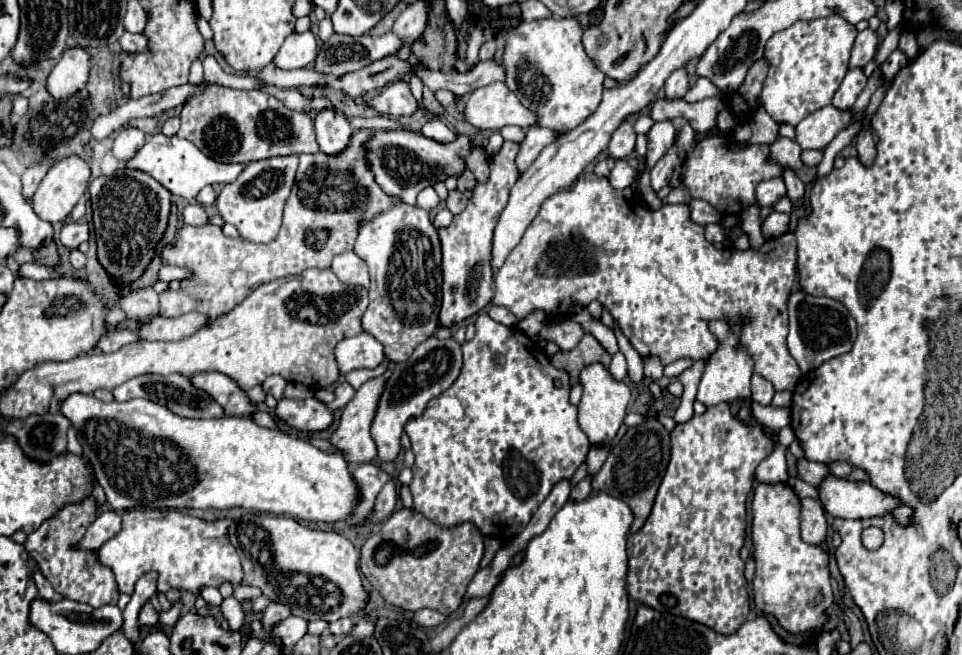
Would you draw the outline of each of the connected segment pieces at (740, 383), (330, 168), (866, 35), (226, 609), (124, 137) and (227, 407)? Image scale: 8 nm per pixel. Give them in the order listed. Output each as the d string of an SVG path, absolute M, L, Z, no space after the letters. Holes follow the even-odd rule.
M725 318L711 320L709 322L709 330L717 338L719 346L709 356L709 360L705 364L705 370L703 370L703 376L701 376L701 384L699 384L699 392L697 392L697 400L703 402L705 406L715 406L715 404L721 404L721 402L731 404L733 400L749 400L751 398L753 360L747 354L745 346L739 342L739 334L731 328L729 320L725 320ZM735 346L737 346L737 350L735 350Z
M359 130L353 134L349 148L339 156L327 156L327 154L301 154L299 156L299 170L295 174L295 186L291 188L291 194L287 198L287 206L283 210L283 226L279 230L279 236L269 244L253 244L243 238L227 238L219 226L189 226L185 224L175 242L163 246L161 258L165 264L171 266L183 266L191 270L191 278L181 280L179 290L165 290L159 294L159 316L163 318L175 318L183 316L187 312L199 310L201 314L207 314L209 322L213 322L219 314L231 312L247 294L251 294L257 286L299 274L307 268L329 268L333 256L343 254L347 250L353 250L353 242L357 238L357 220L369 220L377 216L379 212L391 208L393 204L399 204L397 198L387 196L377 182L373 180L373 174L365 162L365 140L371 136L371 130Z
M863 30L857 34L855 38L855 46L851 50L851 60L849 60L849 70L853 70L855 66L859 68L865 68L865 64L869 60L875 58L875 52L877 52L877 34L873 30Z
M233 596L231 598L225 598L223 604L221 604L221 612L223 612L225 620L229 622L229 630L231 632L239 632L239 628L243 624L243 618L245 618L243 606L239 604L239 600L235 600Z
M123 128L117 136L115 136L115 142L113 142L113 156L119 160L119 162L127 162L127 158L133 158L143 142L145 142L145 134L137 128Z
M207 372L207 374L195 374L189 380L195 388L205 390L209 396L213 396L223 406L227 416L249 416L257 410L249 402L247 394L225 374Z

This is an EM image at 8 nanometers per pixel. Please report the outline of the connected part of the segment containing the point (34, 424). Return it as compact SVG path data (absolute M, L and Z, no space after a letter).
M33 414L23 420L11 420L5 432L19 440L19 446L29 458L49 462L67 450L69 424L63 414Z

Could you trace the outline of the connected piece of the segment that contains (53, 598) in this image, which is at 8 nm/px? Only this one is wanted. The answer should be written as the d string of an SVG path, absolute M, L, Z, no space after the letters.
M41 570L35 572L35 584L37 584L37 590L39 590L39 596L47 602L59 602L63 596L59 592L53 590L53 586L47 582L47 578L41 574Z

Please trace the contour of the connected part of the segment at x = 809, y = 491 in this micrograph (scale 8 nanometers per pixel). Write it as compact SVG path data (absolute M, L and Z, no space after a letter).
M789 478L787 484L795 490L795 494L797 494L799 498L811 496L811 498L817 498L817 500L819 500L819 496L817 496L817 488L813 488L811 484L805 484L801 478Z

